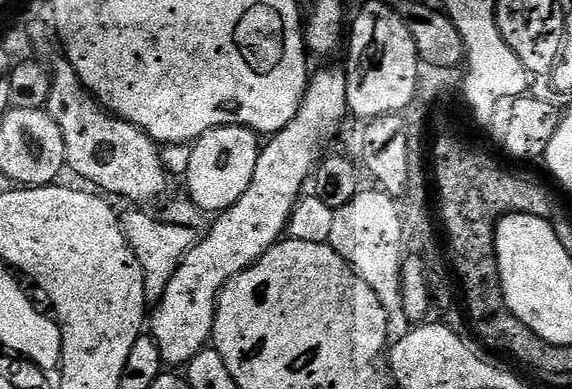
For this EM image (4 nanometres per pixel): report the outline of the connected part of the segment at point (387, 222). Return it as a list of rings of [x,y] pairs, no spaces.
[[[381,189],[361,190],[344,207],[334,210],[328,244],[364,279],[389,313],[401,310],[402,264],[406,258],[406,225],[397,200]]]

